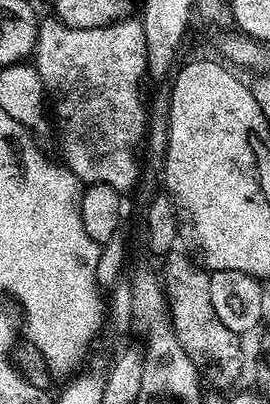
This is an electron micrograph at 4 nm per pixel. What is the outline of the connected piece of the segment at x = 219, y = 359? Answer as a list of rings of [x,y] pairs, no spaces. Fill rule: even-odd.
[[[173,258],[164,260],[163,286],[165,298],[169,301],[169,317],[173,320],[175,337],[179,337],[179,345],[183,345],[187,357],[191,357],[198,372],[208,382],[210,379],[217,387],[229,387],[241,375],[242,336],[227,329],[227,325],[223,325],[215,314],[215,308],[211,305],[210,272],[188,258]]]

